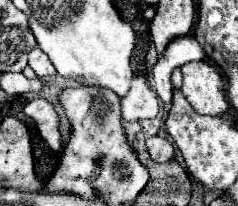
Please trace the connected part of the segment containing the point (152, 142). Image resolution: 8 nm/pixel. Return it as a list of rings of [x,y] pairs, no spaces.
[[[155,135],[155,137],[147,139],[147,147],[149,147],[151,157],[153,157],[157,163],[165,163],[165,161],[171,161],[171,159],[175,157],[175,155],[173,155],[173,145],[169,143],[167,137]]]

